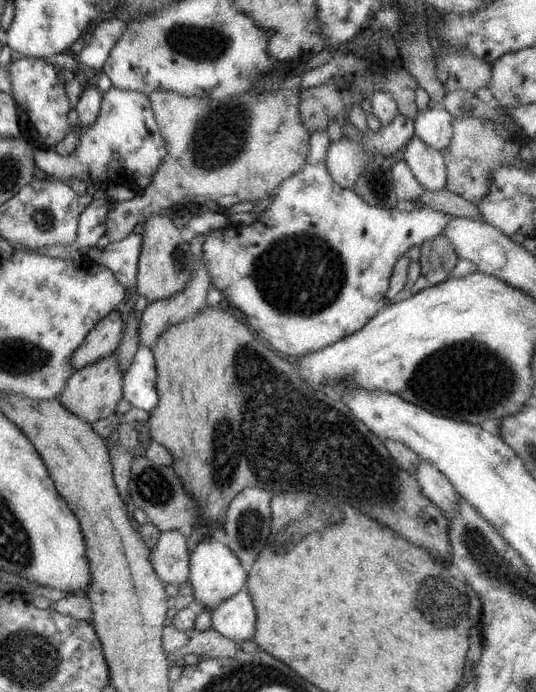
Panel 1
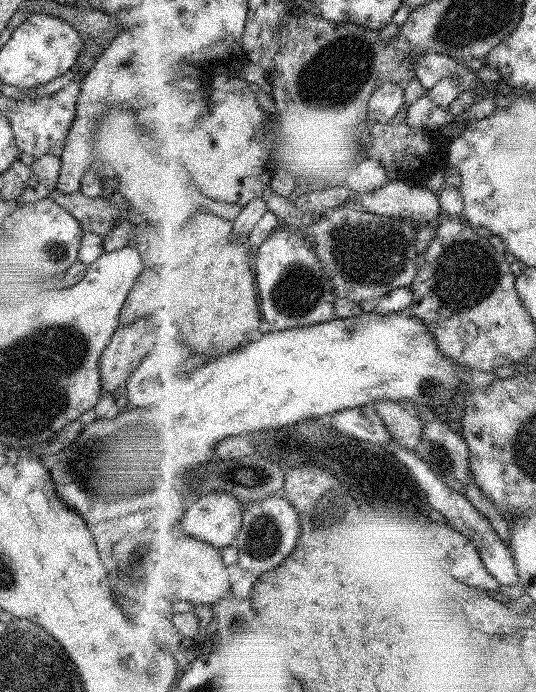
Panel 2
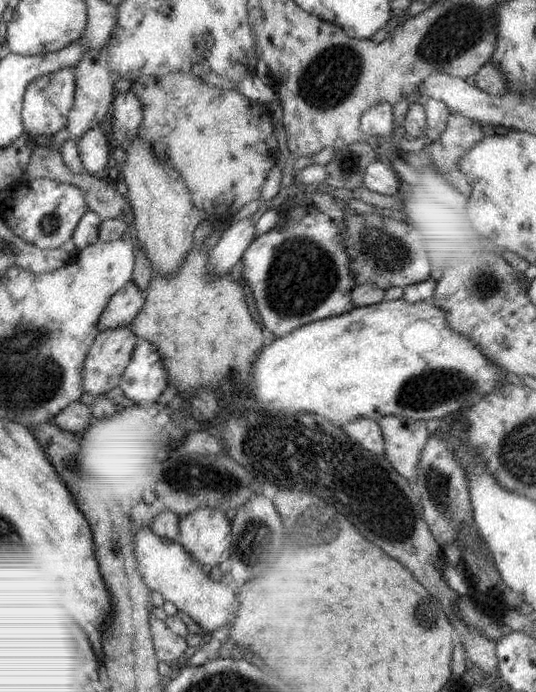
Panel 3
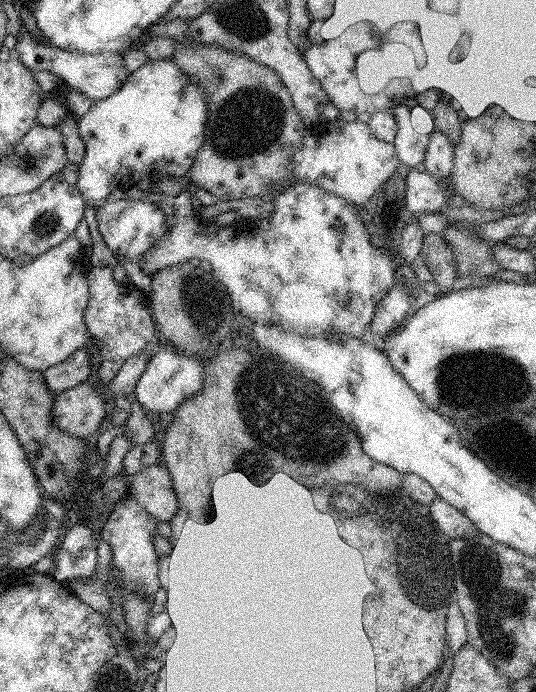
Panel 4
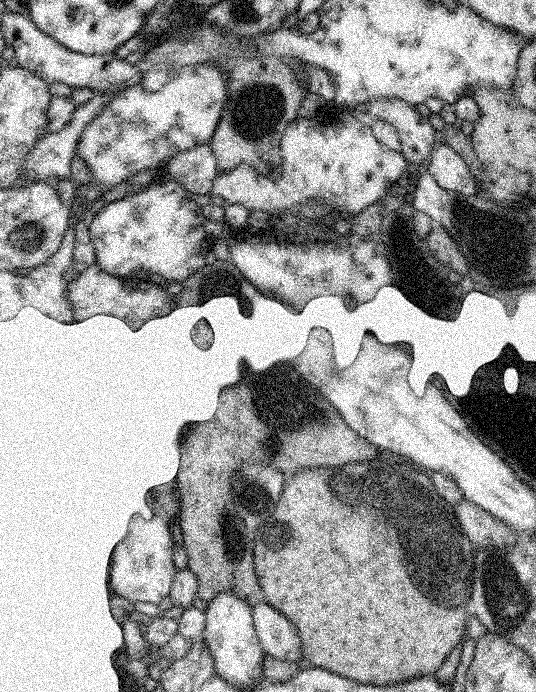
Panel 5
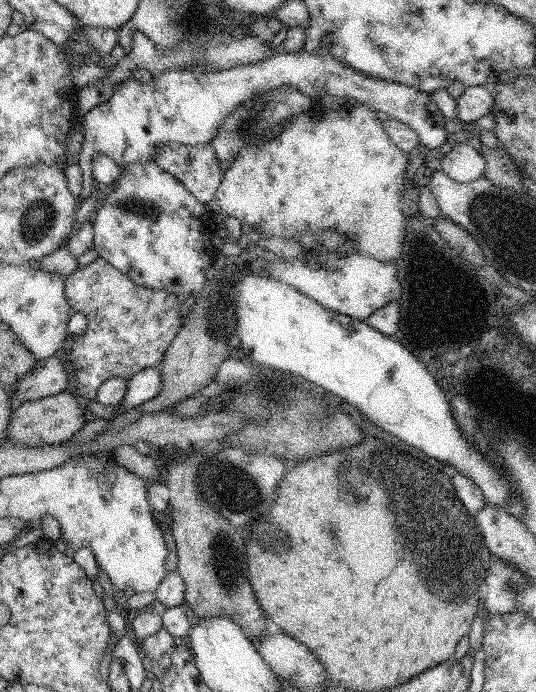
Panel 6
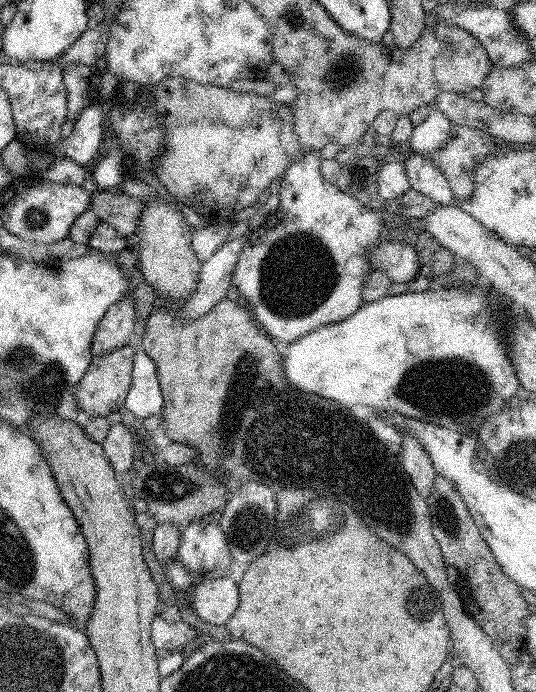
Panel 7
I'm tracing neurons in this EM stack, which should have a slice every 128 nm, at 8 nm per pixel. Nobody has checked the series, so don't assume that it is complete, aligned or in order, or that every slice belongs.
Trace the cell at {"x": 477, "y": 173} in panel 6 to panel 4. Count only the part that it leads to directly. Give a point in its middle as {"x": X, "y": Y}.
{"x": 438, "y": 159}

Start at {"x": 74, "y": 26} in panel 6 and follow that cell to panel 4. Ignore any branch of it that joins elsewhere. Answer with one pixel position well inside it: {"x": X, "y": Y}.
{"x": 99, "y": 75}

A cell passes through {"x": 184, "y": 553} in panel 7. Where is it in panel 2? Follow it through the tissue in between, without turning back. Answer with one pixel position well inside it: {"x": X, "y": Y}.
{"x": 217, "y": 518}

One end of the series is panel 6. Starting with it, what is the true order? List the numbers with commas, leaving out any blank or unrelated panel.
6, 5, 4, 1, 7, 3, 2

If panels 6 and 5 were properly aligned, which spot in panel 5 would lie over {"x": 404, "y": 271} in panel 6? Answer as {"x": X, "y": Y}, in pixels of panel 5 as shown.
{"x": 401, "y": 276}

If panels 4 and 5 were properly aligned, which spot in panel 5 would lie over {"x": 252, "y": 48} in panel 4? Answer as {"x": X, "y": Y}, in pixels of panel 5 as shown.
{"x": 246, "y": 43}

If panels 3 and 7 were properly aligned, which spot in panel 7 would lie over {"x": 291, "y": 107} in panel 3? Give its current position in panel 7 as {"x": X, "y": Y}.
{"x": 297, "y": 108}

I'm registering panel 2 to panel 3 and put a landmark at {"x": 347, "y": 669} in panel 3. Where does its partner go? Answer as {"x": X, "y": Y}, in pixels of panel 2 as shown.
{"x": 352, "y": 661}

